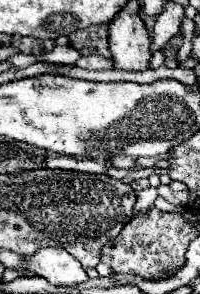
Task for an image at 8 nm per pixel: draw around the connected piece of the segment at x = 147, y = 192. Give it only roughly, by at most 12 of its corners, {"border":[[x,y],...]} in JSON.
{"border":[[141,188],[133,212],[151,208],[157,188]]}

